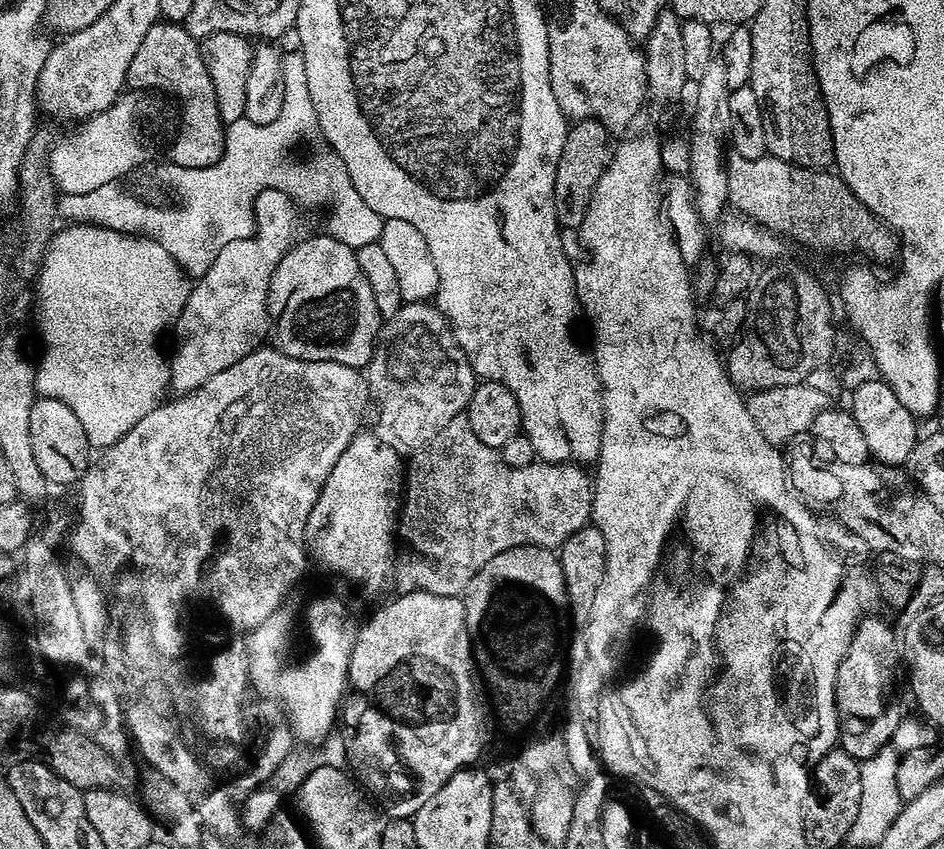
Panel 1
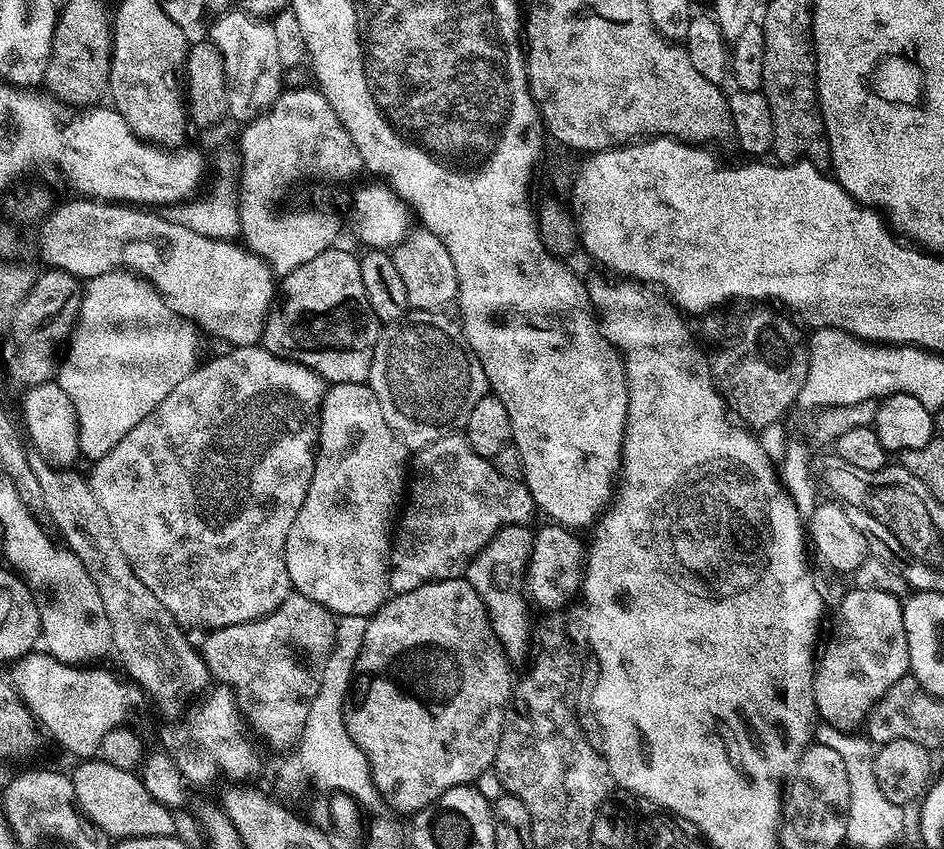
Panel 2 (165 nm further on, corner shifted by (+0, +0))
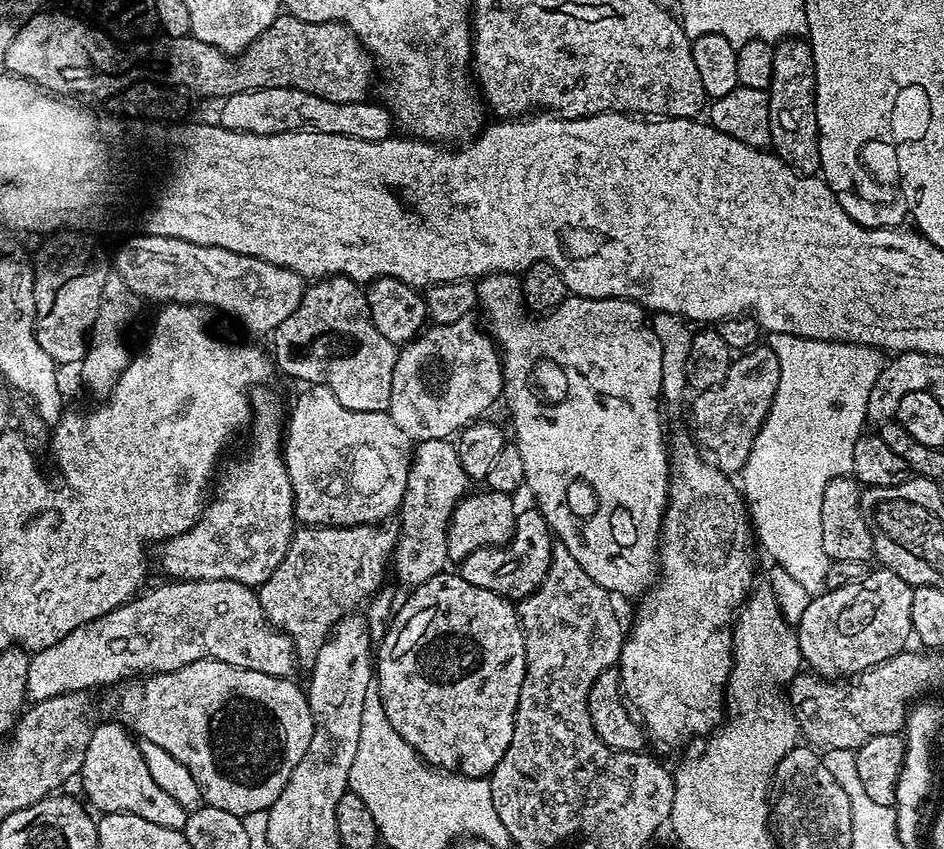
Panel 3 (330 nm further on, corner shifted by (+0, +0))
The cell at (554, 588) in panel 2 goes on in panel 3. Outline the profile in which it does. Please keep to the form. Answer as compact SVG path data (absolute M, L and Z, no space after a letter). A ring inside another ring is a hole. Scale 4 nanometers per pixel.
M529 506L525 512L524 509L517 511L516 529L507 544L498 548L476 550L465 560L459 561L458 574L466 582L470 582L470 586L482 586L482 590L490 590L494 594L504 596L507 600L519 602L526 599L534 590L538 590L542 578L546 578L546 574L550 570L550 554L553 543L552 527L546 522L546 518L540 513L539 508Z

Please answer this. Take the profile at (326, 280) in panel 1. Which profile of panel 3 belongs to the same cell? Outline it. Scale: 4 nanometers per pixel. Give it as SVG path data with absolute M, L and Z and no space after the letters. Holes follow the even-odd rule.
M330 276L309 283L305 287L298 310L294 310L294 314L290 314L290 318L286 318L282 326L270 333L270 340L270 352L279 371L281 368L286 375L293 376L296 380L305 380L303 383L308 386L326 386L334 394L334 398L338 398L338 402L346 406L346 410L388 411L398 348L386 338L382 338L382 334L378 334L370 318L365 289L357 281L345 276Z

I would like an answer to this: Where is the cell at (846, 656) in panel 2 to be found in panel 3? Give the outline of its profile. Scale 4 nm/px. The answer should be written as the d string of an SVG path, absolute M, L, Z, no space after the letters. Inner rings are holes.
M880 566L869 571L864 579L841 588L829 588L819 596L811 597L806 607L799 609L800 624L795 625L796 637L800 643L800 655L813 673L821 678L851 678L859 672L870 670L874 666L884 664L898 653L909 647L908 639L913 639L912 630L912 597L913 587L907 584L898 574L889 568Z

